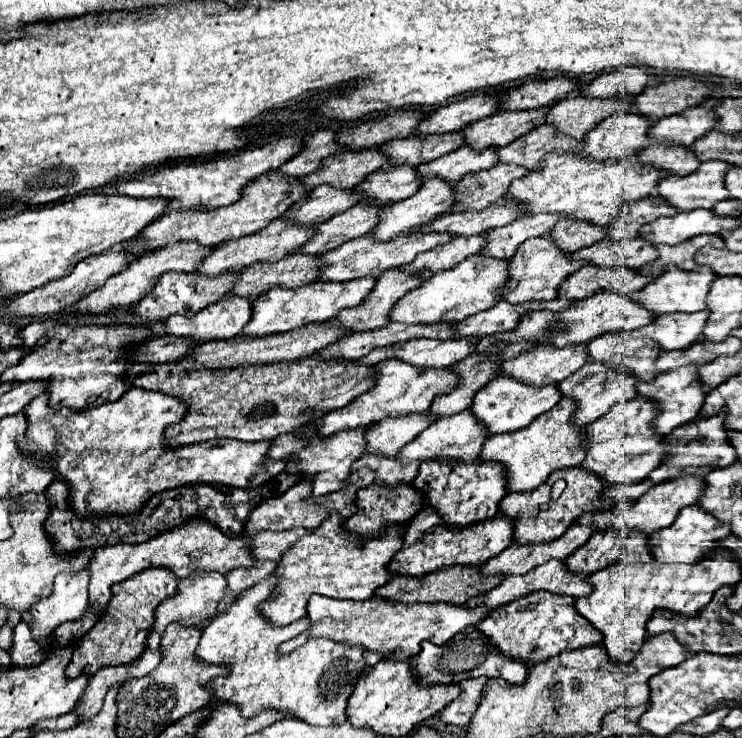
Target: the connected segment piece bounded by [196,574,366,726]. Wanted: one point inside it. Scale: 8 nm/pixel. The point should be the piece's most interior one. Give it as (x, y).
(314, 682)

